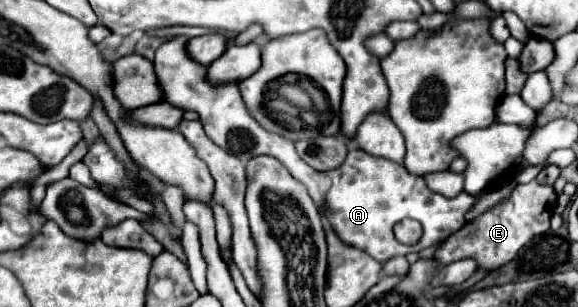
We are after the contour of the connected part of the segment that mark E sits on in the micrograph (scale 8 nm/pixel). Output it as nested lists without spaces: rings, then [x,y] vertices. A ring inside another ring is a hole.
[[[536,179],[526,185],[516,185],[510,199],[496,205],[494,209],[480,215],[476,221],[466,223],[460,231],[450,235],[440,249],[436,251],[434,259],[440,265],[448,265],[458,259],[476,259],[482,269],[498,269],[500,265],[510,263],[518,251],[536,235],[542,235],[550,229],[550,217],[556,207],[556,191],[550,185],[540,185]]]

